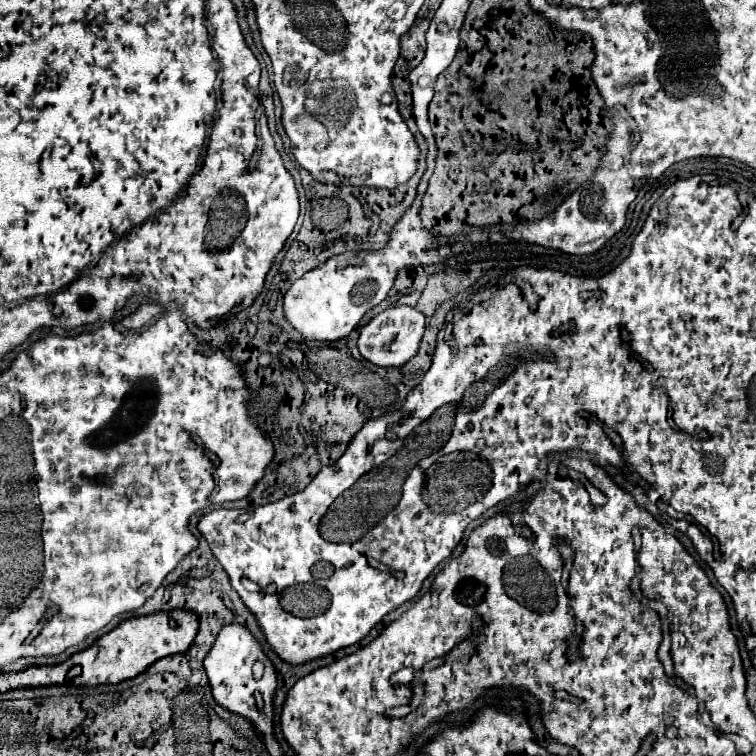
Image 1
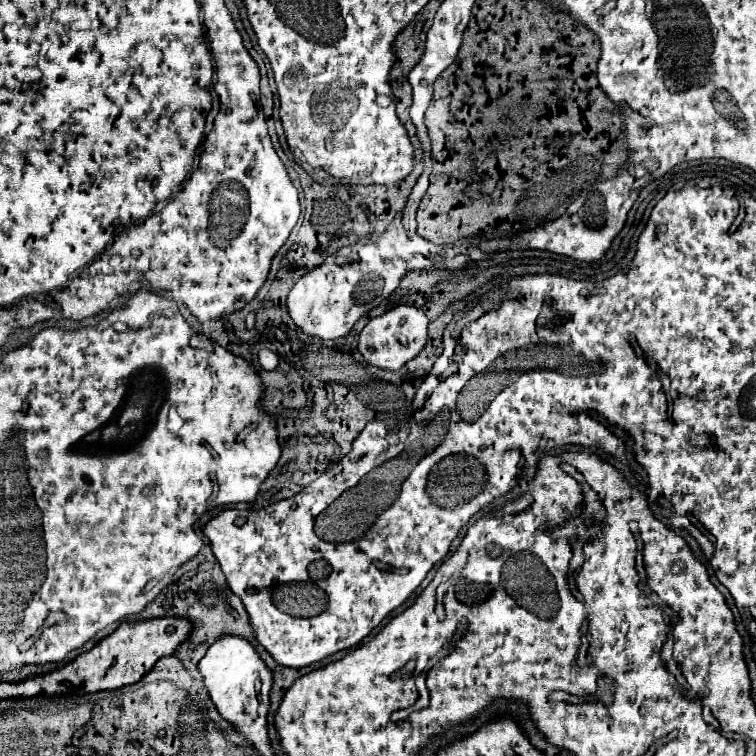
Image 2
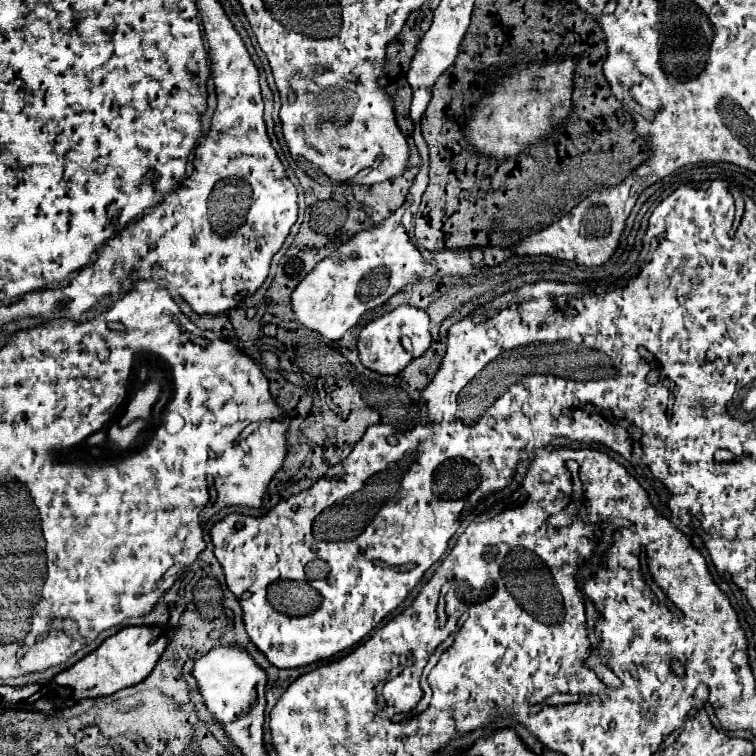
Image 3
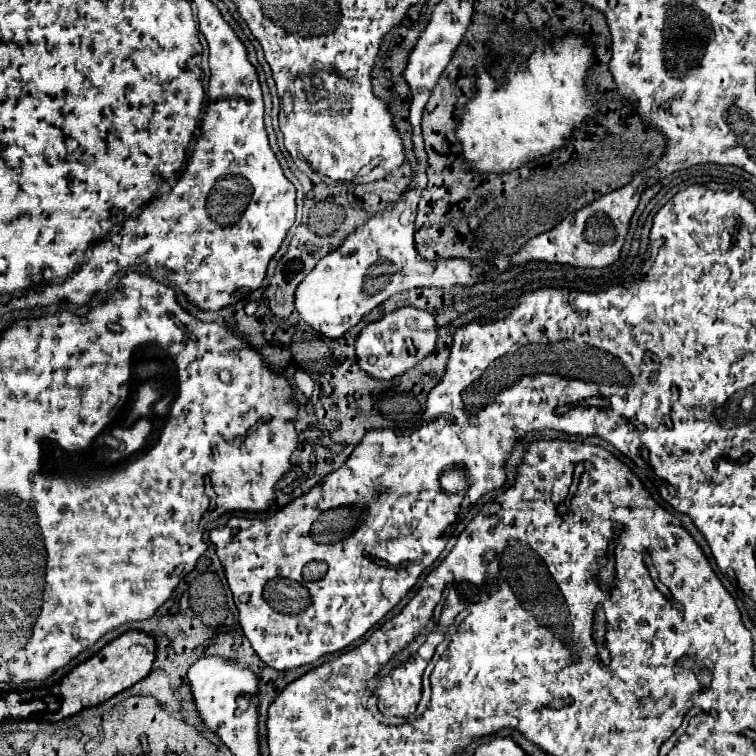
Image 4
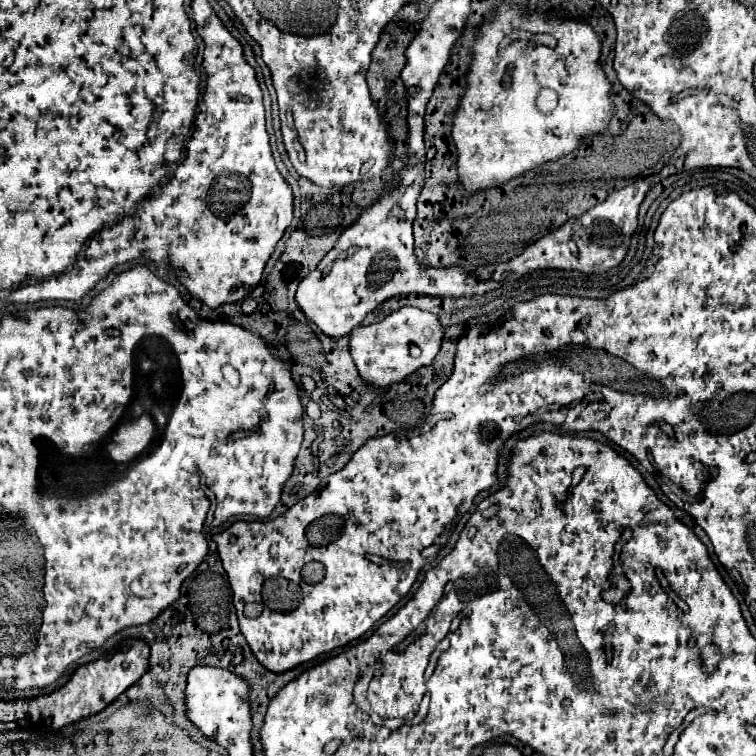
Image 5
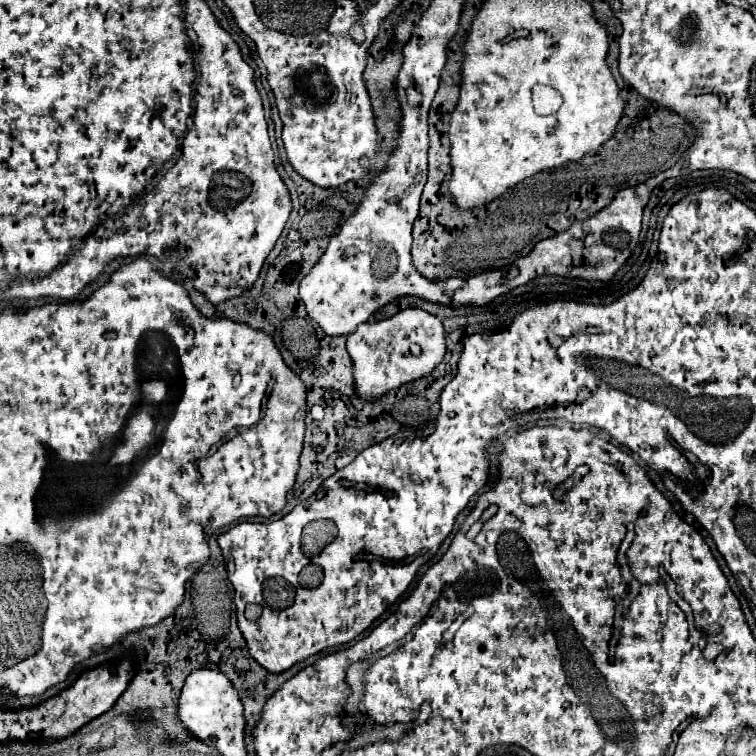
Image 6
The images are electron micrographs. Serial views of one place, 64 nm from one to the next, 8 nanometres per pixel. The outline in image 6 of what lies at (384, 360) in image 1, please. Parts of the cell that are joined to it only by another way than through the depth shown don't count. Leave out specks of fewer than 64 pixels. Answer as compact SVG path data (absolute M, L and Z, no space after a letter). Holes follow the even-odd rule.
M406 308L388 320L360 324L360 328L348 336L346 348L354 366L352 374L356 394L366 402L374 402L394 388L430 376L432 370L444 360L446 332L442 320L434 314L422 308Z

